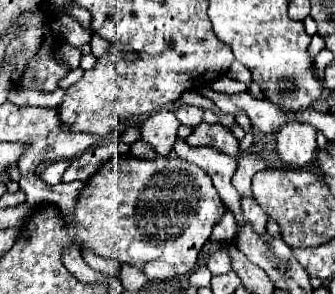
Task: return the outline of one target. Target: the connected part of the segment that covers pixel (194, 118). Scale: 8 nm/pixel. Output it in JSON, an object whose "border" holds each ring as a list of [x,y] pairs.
{"border":[[[180,107],[176,109],[176,117],[182,125],[188,125],[188,127],[196,127],[202,123],[202,115],[204,115],[204,109],[200,107]]]}

